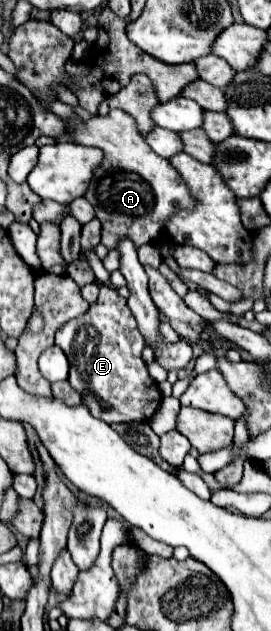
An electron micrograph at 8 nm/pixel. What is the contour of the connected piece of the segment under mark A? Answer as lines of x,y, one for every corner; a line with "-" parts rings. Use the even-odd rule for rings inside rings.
114,110
108,116
94,116
90,122
76,126
72,140
96,146
104,152
104,162
94,172
84,196
94,206
96,218
102,224
102,244
106,248
116,248
120,238
130,238
136,248
154,242
160,244
158,240
166,236
168,218
196,204
182,176
172,168
170,160
158,156
148,146
130,114

